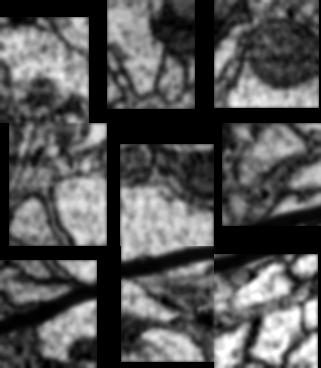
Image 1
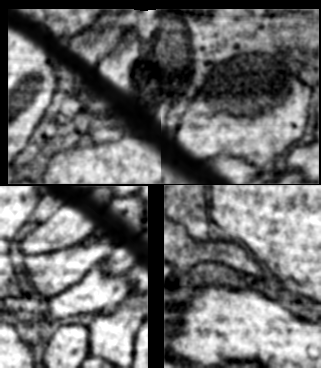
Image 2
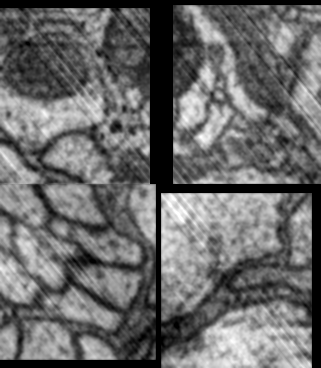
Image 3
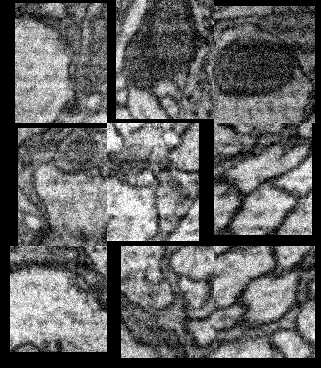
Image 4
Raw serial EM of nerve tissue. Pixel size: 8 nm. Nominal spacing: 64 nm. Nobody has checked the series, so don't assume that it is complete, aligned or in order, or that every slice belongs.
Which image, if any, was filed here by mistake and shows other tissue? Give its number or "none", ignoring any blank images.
none

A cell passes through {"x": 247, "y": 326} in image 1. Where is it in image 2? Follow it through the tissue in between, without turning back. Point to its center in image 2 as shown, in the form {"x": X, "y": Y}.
{"x": 67, "y": 348}

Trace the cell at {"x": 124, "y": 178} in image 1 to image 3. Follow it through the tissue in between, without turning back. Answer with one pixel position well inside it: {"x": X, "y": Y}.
{"x": 241, "y": 149}

